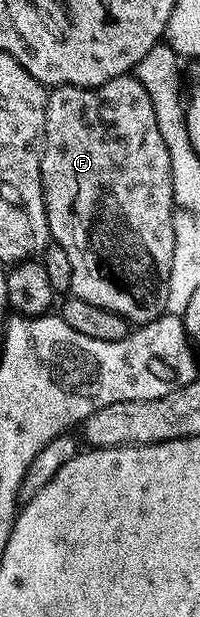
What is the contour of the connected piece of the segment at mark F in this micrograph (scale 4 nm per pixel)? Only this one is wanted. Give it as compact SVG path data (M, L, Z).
M123 74L119 78L109 80L100 86L56 86L47 95L47 111L45 112L45 128L43 129L43 140L41 143L41 180L43 181L43 199L47 209L47 223L51 229L51 236L54 241L69 252L69 264L73 264L73 280L71 281L70 293L81 300L89 300L89 304L97 304L101 308L109 308L109 312L117 312L122 318L127 319L131 324L142 324L151 322L165 311L165 296L169 292L169 268L173 268L173 212L175 211L175 201L173 200L173 176L169 168L169 148L165 146L165 141L161 138L158 131L157 116L154 115L153 102L149 98L149 93L145 90L142 83L131 74Z

